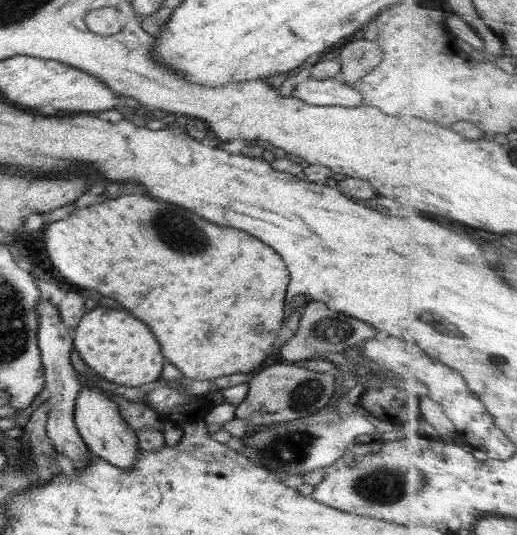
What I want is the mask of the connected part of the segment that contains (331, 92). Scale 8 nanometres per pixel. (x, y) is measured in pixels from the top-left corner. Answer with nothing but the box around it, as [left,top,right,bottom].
[291,77,362,107]

